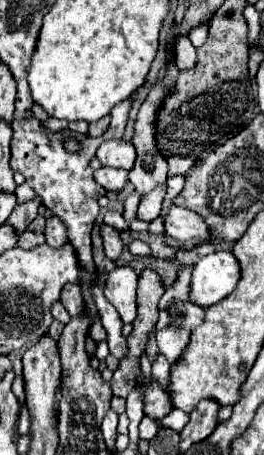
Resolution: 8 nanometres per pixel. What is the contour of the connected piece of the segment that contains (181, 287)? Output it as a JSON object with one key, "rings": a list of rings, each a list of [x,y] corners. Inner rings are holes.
{"rings":[[[184,267],[176,277],[174,285],[162,295],[158,303],[158,323],[156,339],[158,349],[166,355],[170,363],[176,363],[184,353],[190,333],[204,319],[204,309],[188,301],[188,283],[192,267]]]}

